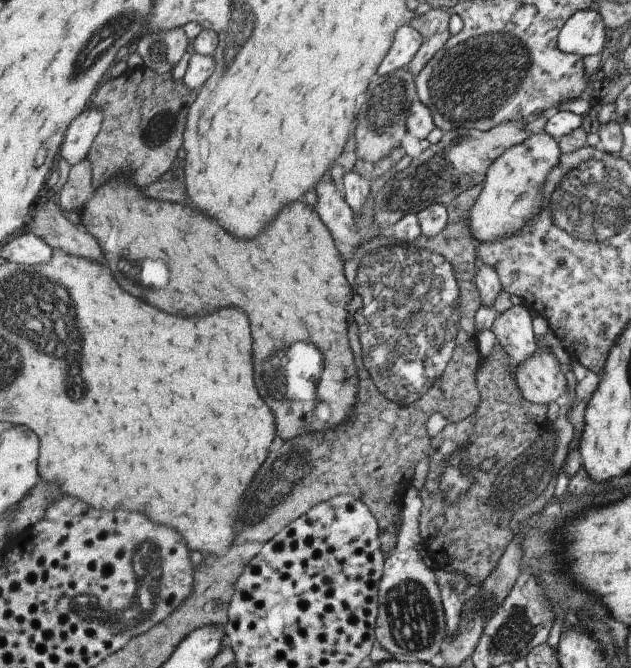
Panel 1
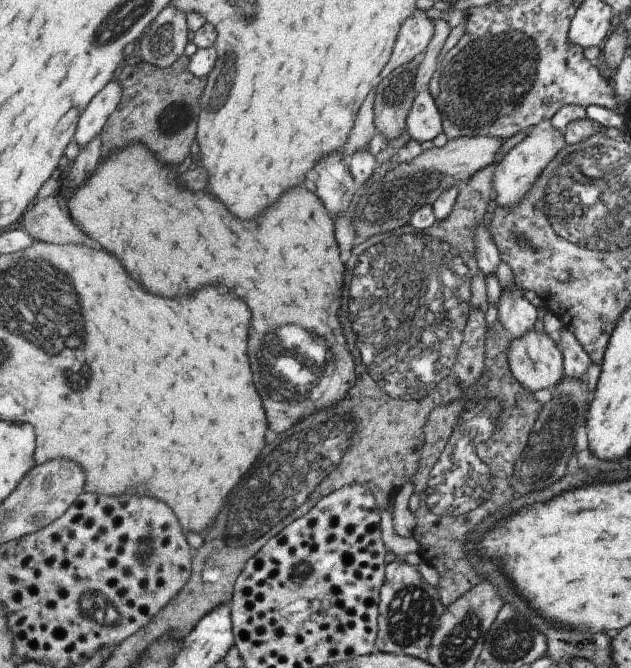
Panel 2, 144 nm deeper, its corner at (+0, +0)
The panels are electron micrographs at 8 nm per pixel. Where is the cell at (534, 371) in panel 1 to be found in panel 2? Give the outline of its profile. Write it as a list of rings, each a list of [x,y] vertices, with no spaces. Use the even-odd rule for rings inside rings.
[[[537,330],[513,340],[509,352],[511,368],[527,390],[551,388],[561,378],[565,366],[561,366],[561,354],[553,342],[549,334]]]

